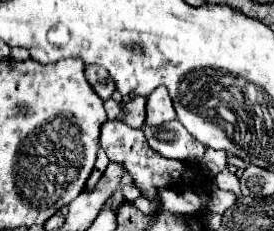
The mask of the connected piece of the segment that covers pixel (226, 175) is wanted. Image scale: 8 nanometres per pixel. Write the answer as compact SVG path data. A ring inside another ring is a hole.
M223 169L223 176L220 176L220 178L215 178L215 180L219 189L235 191L237 196L241 194L239 179L237 179L237 177L235 177L229 169Z

